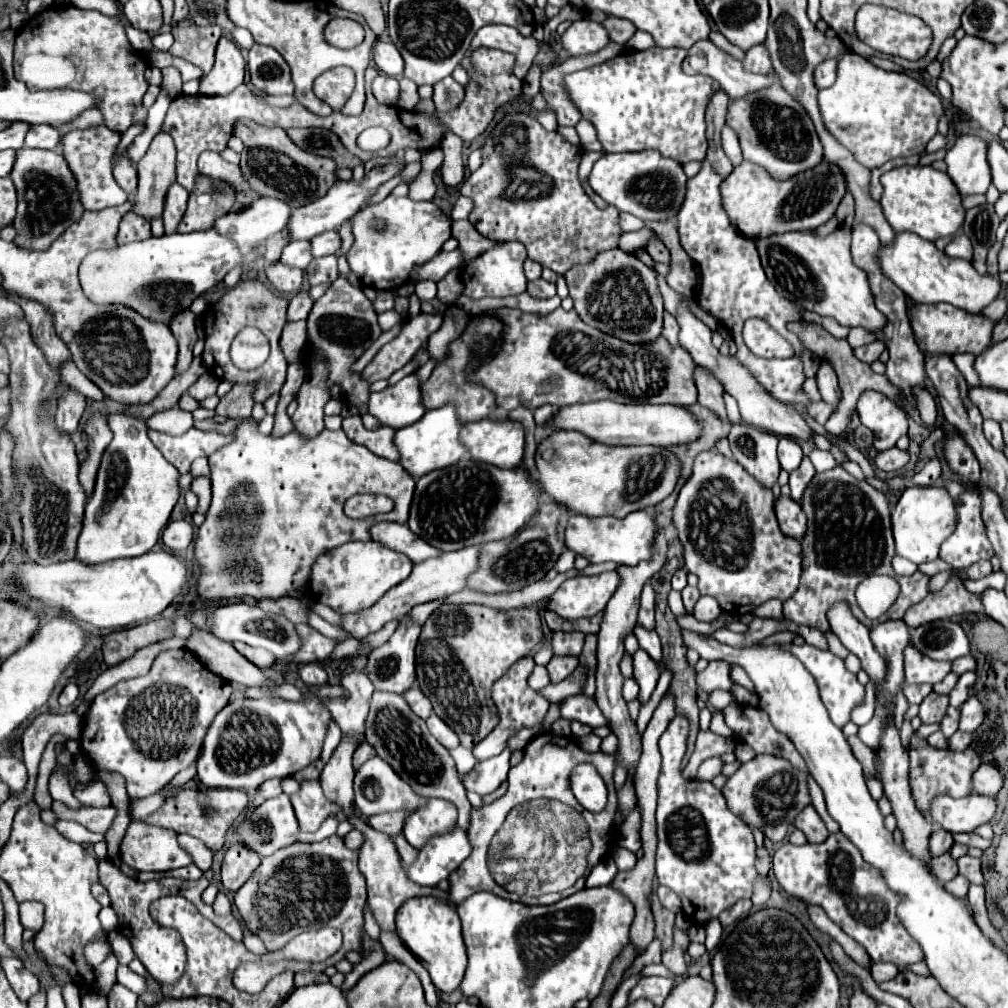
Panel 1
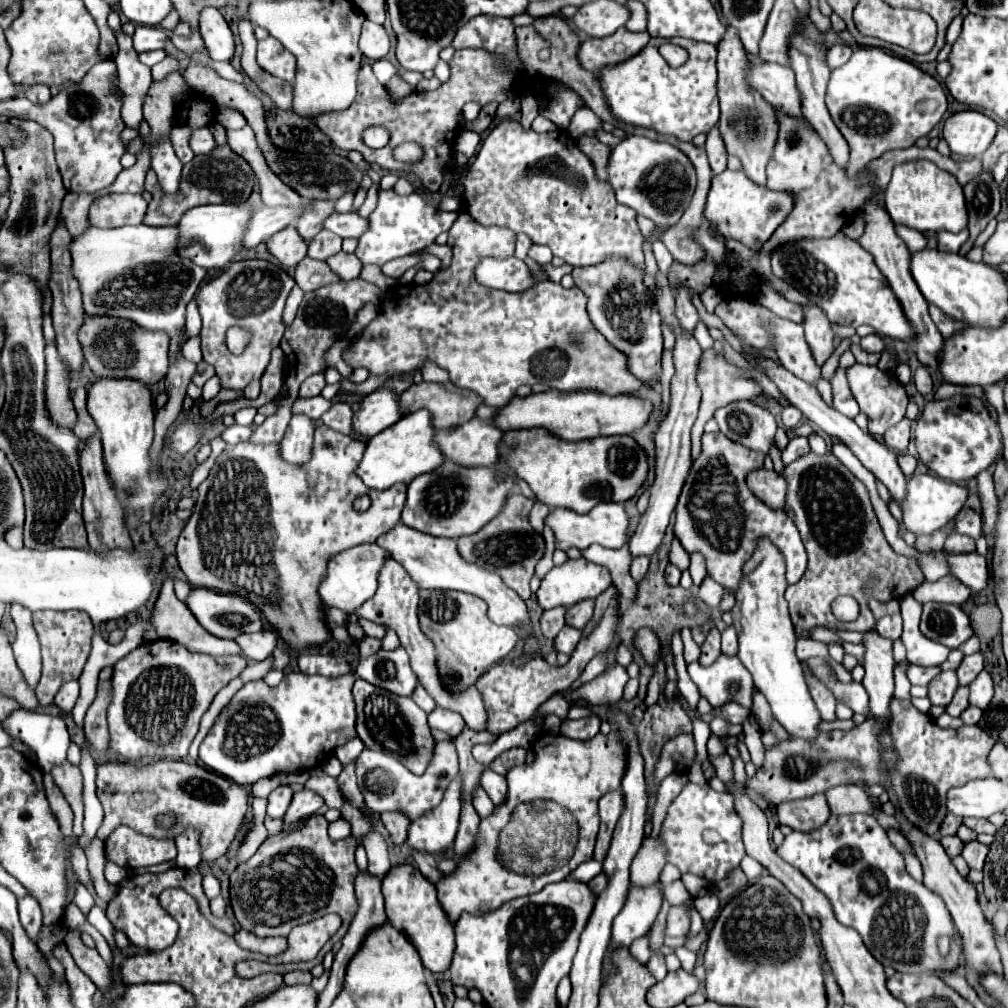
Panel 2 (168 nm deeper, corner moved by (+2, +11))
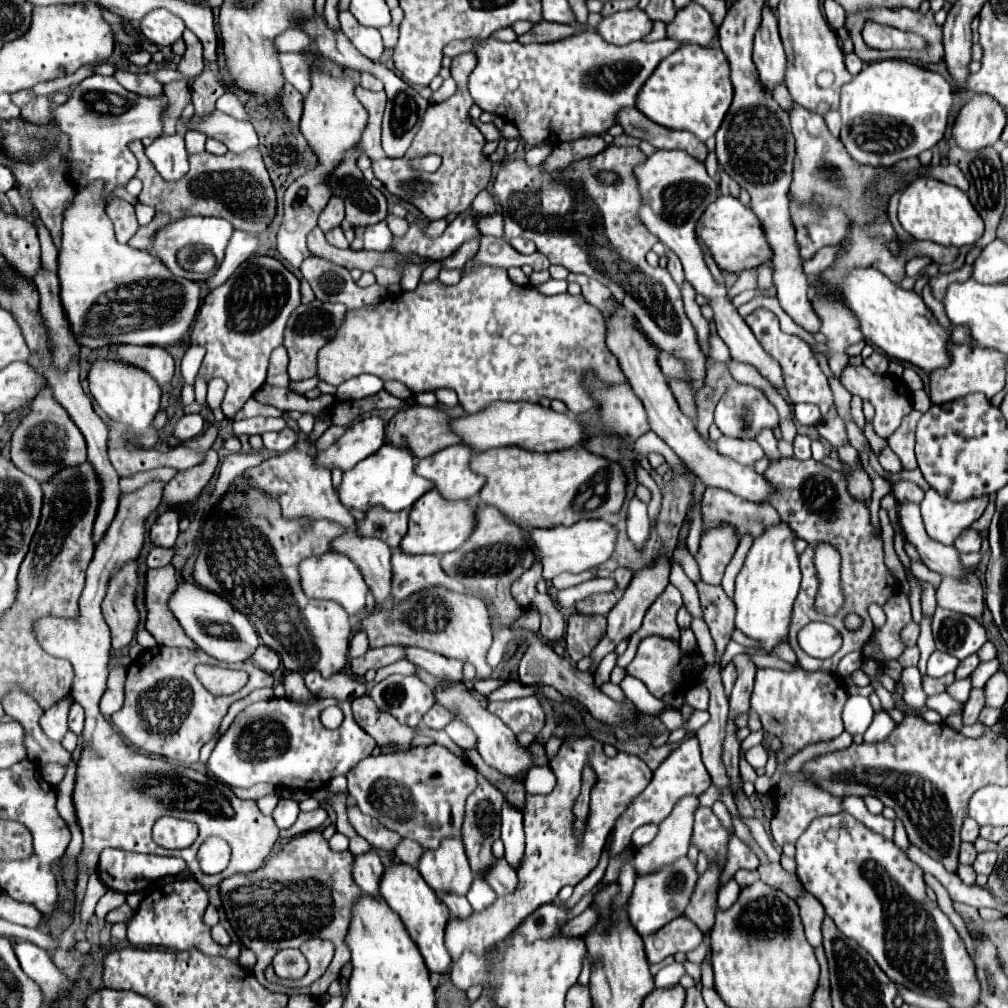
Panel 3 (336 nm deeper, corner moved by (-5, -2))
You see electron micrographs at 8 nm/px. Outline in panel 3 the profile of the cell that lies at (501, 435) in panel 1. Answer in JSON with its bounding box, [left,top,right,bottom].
[415,445,483,499]

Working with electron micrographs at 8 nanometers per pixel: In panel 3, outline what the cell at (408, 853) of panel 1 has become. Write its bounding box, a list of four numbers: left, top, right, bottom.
[441,895,473,919]

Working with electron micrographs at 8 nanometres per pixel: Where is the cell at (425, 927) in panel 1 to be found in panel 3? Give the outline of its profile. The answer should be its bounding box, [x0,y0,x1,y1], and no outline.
[379,863,451,973]

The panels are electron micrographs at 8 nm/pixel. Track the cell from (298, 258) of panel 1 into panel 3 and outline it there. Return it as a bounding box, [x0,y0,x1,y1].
[319,195,345,231]

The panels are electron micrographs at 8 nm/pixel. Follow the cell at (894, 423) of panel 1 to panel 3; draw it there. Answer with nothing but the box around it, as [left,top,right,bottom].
[839,365,911,439]

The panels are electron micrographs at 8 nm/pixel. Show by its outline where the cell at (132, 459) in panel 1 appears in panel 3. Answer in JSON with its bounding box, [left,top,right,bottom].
[87,359,161,449]

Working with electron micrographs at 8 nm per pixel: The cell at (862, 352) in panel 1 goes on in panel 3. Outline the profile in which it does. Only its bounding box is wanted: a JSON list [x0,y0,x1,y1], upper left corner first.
[863,351,889,373]

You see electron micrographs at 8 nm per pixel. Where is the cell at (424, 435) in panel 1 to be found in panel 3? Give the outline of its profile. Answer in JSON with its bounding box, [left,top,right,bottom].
[339,443,433,513]

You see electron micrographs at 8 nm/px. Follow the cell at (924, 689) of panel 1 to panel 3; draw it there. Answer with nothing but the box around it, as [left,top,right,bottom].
[923,673,955,695]

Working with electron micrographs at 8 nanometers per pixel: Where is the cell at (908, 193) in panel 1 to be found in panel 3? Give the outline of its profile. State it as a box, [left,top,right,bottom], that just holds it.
[899,177,983,245]

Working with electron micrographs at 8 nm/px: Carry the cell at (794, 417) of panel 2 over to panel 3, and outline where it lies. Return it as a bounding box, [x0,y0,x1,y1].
[793,403,821,425]

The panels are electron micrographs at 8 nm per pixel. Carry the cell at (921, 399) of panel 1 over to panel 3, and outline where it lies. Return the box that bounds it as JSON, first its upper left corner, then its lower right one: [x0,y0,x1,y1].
[817,404,849,448]

